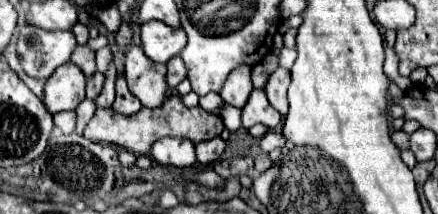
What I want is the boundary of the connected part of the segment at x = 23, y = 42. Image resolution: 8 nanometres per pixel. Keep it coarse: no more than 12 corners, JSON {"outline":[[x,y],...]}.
{"outline":[[26,23],[18,57],[26,75],[46,81],[76,49],[72,31]]}

